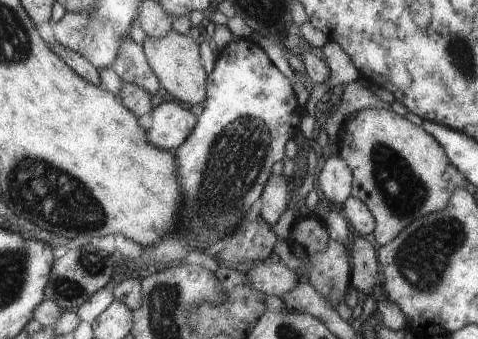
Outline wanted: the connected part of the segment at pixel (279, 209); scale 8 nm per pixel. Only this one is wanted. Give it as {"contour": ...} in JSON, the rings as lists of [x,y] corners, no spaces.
{"contour":[[[273,174],[268,177],[264,185],[263,195],[260,196],[260,216],[269,224],[273,225],[279,219],[288,203],[287,183],[290,178]]]}

